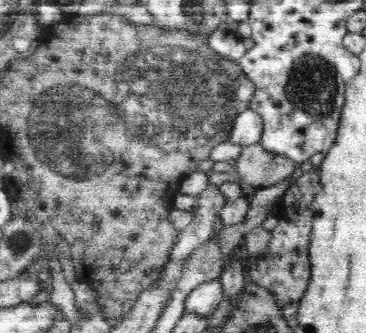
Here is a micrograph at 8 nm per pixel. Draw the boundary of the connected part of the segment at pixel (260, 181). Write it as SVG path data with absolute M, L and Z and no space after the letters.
M259 143L243 146L234 166L243 188L268 187L290 178L297 166L288 157L269 155Z

